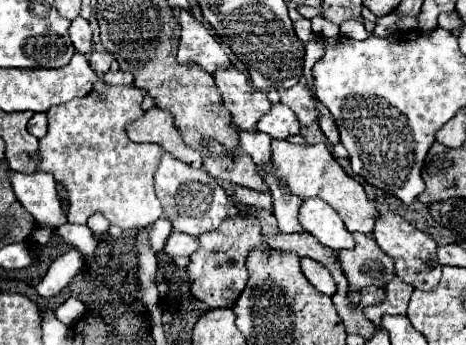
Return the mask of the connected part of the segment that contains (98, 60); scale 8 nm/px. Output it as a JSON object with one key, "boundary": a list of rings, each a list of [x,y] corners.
{"boundary":[[[94,50],[94,52],[88,54],[88,62],[90,62],[90,66],[96,70],[96,74],[102,76],[102,74],[106,74],[106,72],[110,70],[112,56],[106,54],[106,52],[96,52],[96,50]]]}

